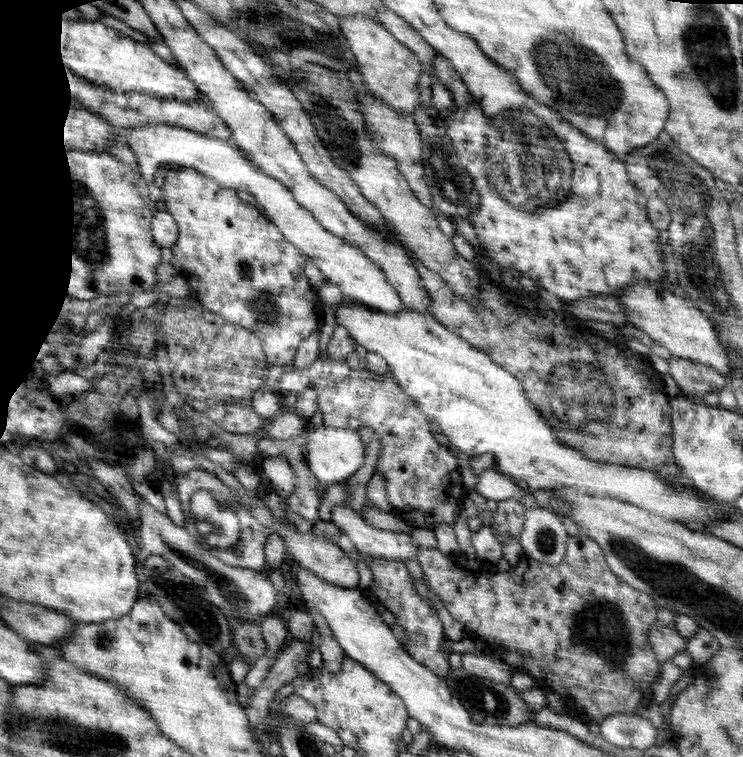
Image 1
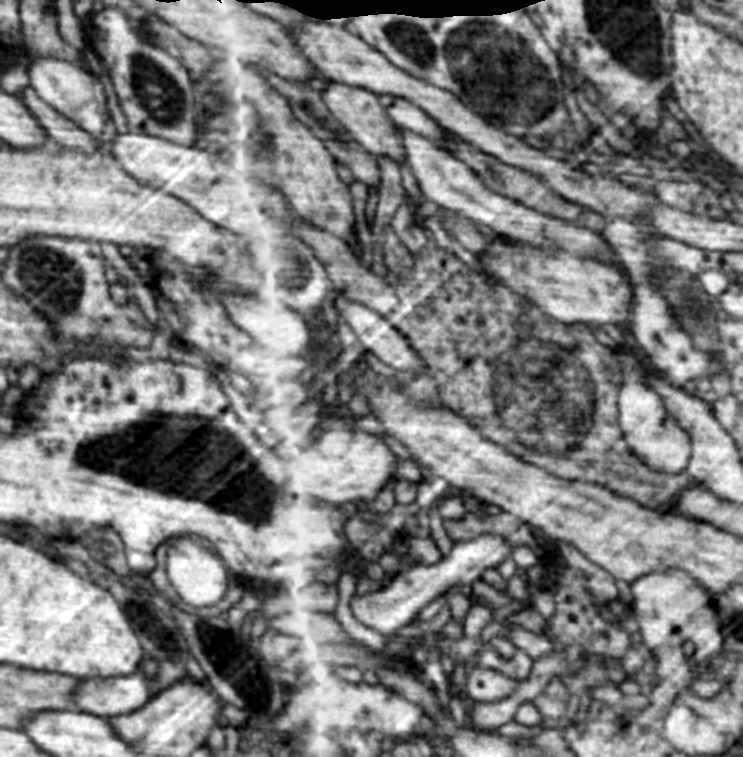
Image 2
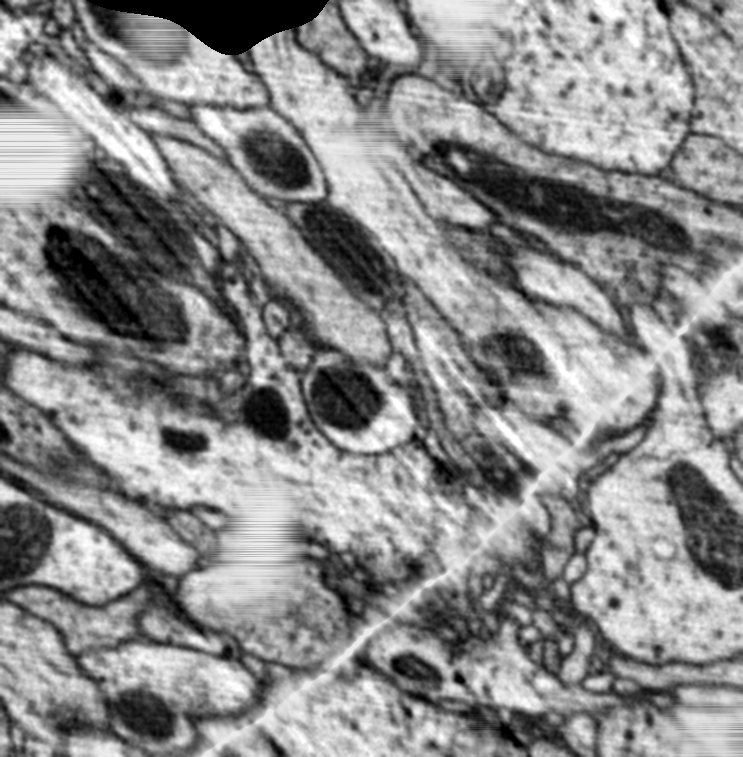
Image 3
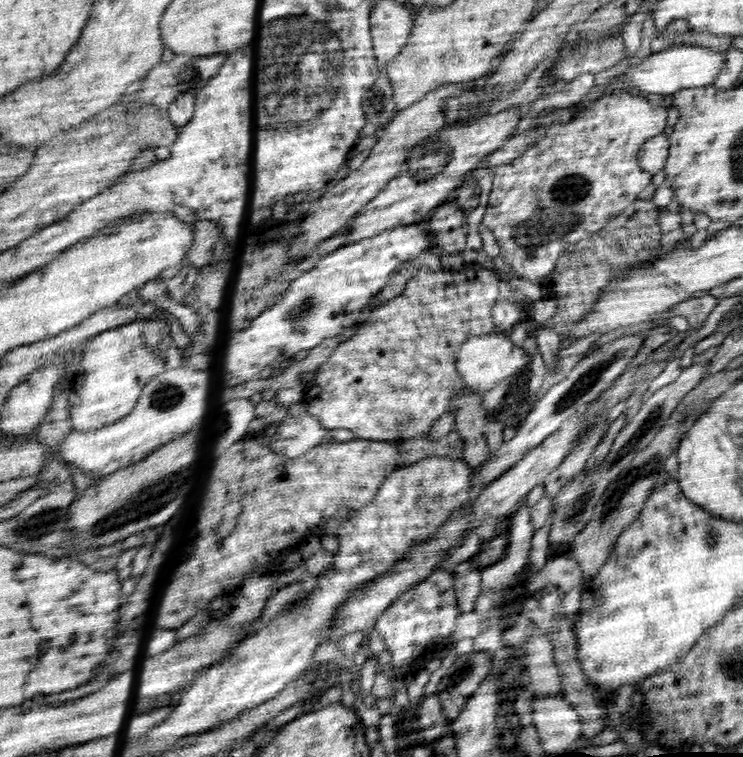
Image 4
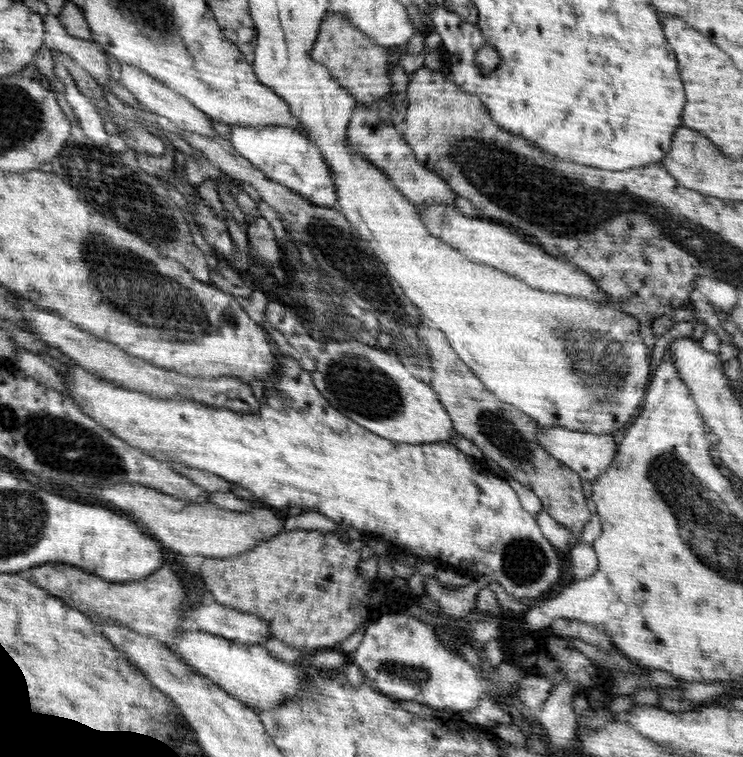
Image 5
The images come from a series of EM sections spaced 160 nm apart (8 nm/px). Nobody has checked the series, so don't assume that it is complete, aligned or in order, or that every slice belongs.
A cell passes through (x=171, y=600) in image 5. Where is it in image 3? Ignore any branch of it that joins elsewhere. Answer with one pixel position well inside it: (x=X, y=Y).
(x=85, y=628)

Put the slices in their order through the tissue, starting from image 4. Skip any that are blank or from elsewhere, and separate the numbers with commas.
4, 1, 2, 3, 5

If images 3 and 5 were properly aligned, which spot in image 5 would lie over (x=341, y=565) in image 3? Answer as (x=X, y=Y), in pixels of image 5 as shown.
(x=358, y=545)

